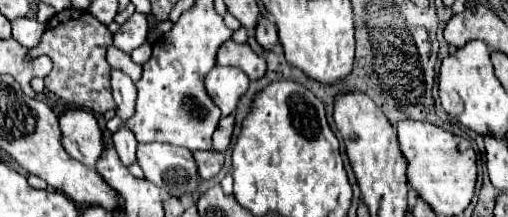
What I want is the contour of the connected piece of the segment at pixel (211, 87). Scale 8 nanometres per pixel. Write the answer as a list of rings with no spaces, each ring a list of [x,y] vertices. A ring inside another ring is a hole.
[[[215,65],[205,79],[205,89],[211,101],[221,109],[221,115],[227,117],[235,111],[239,97],[247,91],[249,77],[235,67]]]

